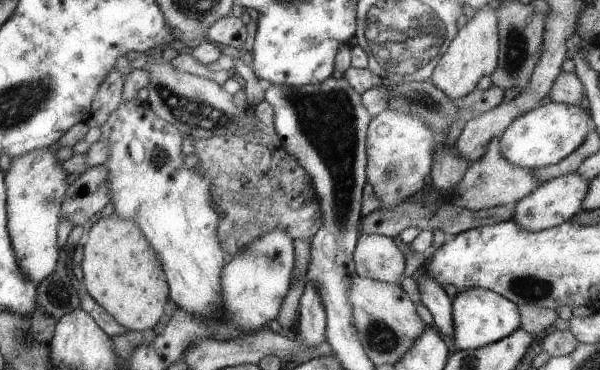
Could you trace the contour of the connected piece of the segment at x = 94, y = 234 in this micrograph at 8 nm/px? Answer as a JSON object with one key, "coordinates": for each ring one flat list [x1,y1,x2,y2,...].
{"coordinates":[[116,214,100,218,83,239,82,280,94,301,129,331,154,329,164,314,168,286,163,264,134,220,122,220]]}

